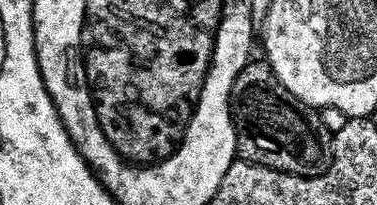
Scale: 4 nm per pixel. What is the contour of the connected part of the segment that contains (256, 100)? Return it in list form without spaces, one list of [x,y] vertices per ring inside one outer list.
[[[248,60],[247,65],[233,79],[231,88],[231,121],[235,124],[235,147],[240,158],[253,161],[282,173],[298,177],[316,177],[326,171],[333,160],[333,134],[325,127],[322,116],[297,95],[289,92],[277,79],[266,60]]]

